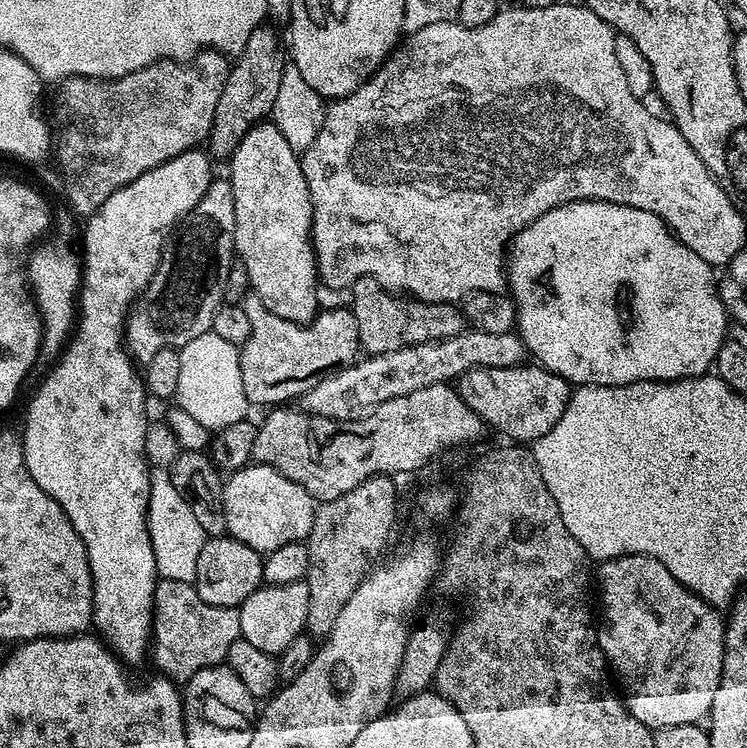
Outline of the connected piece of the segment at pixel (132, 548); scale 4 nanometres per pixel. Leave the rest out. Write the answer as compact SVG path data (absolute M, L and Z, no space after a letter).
M194 147L189 152L183 152L172 160L167 160L158 166L154 166L154 170L134 178L134 182L114 190L114 194L110 194L110 198L106 198L106 202L102 202L102 206L98 206L98 210L87 217L85 224L88 225L84 228L84 236L82 232L84 277L80 279L78 315L72 339L69 340L68 347L60 355L60 359L48 371L48 375L41 380L39 386L31 393L32 401L29 402L28 413L24 416L22 443L26 470L30 470L30 478L34 478L34 482L38 482L38 486L42 490L46 490L46 494L50 494L50 498L54 498L54 502L58 502L58 506L62 506L66 518L70 518L74 530L82 538L82 542L86 546L88 561L90 562L92 589L94 590L92 623L104 643L128 666L142 663L150 652L152 607L154 606L154 590L156 589L158 573L154 562L154 546L150 542L150 534L148 533L148 495L150 494L153 477L151 475L148 476L148 460L144 457L144 451L148 448L148 403L150 403L150 397L144 387L143 375L138 371L132 357L128 355L128 349L124 342L124 325L128 323L128 313L132 311L132 305L140 299L140 293L144 291L144 287L148 285L154 270L158 266L165 240L171 236L173 228L190 214L190 210L194 210L194 206L198 206L198 202L202 202L202 194L206 194L206 190L212 184L214 173L212 173L211 163L213 164L213 161L207 151Z

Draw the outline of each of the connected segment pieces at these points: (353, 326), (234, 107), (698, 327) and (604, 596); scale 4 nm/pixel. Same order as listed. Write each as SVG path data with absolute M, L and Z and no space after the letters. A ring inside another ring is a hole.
M254 294L245 296L242 303L250 318L250 338L240 348L242 390L249 405L280 406L295 401L322 378L349 368L361 355L358 322L348 308L321 311L310 323L295 324L270 314Z
M268 27L255 28L250 38L246 38L246 46L242 46L242 50L231 61L228 81L222 90L222 98L218 98L214 122L206 141L207 151L217 161L227 161L232 157L244 135L255 124L271 117L274 98L278 95L278 86L282 83L286 67L286 48L280 45L279 34Z
M575 200L542 214L542 218L535 220L531 226L522 229L513 238L506 257L506 288L516 304L515 331L535 363L558 374L573 386L626 386L647 380L691 380L693 376L705 375L715 365L719 348L730 327L730 313L724 306L717 277L712 277L712 272L713 265L698 258L698 254L694 254L690 246L683 244L665 226L664 220L658 218L658 214L650 214L650 210L638 210L634 206L622 206L601 200Z
M616 556L595 569L594 584L600 587L600 604L604 607L604 625L598 628L598 643L607 667L624 687L624 705L653 730L670 726L700 724L711 713L714 693L718 691L724 665L725 621L721 613L696 596L662 562L649 556Z

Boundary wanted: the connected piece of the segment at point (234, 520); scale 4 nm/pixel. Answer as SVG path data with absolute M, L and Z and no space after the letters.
M249 463L239 468L237 472L231 473L224 480L224 513L228 527L227 535L233 536L235 540L241 540L243 544L261 554L278 550L295 540L307 541L317 507L317 501L313 500L312 495L306 489L298 486L298 482L290 482L290 478L278 474L278 470L265 464Z

